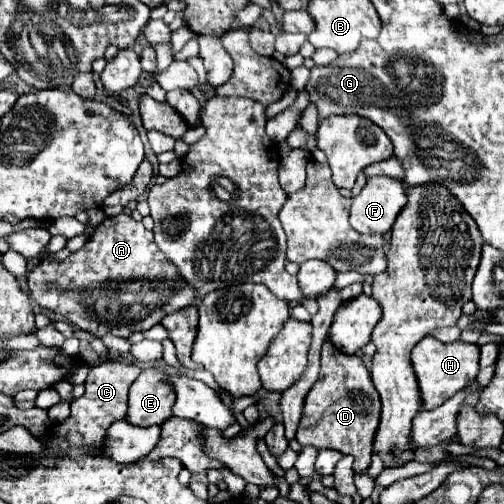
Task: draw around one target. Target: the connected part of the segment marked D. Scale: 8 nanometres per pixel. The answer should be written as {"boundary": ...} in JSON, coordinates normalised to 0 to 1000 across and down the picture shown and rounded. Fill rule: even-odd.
{"boundary":[[[645,677],[637,696],[637,740],[625,764],[613,772],[597,839],[589,851],[589,875],[629,891],[669,891],[704,907],[704,938],[724,935],[740,907],[740,867],[756,831],[756,792],[736,760],[736,740],[708,704],[685,704]]]}

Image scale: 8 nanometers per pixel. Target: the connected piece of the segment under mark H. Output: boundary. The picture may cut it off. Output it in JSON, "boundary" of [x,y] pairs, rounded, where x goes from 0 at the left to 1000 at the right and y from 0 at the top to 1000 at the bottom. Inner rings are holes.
{"boundary":[[[839,669],[815,700],[815,720],[819,720],[819,736],[827,748],[831,776],[835,776],[839,812],[863,812],[879,804],[887,792],[895,792],[907,776],[923,772],[946,748],[950,688],[923,677],[879,681],[859,669]]]}

